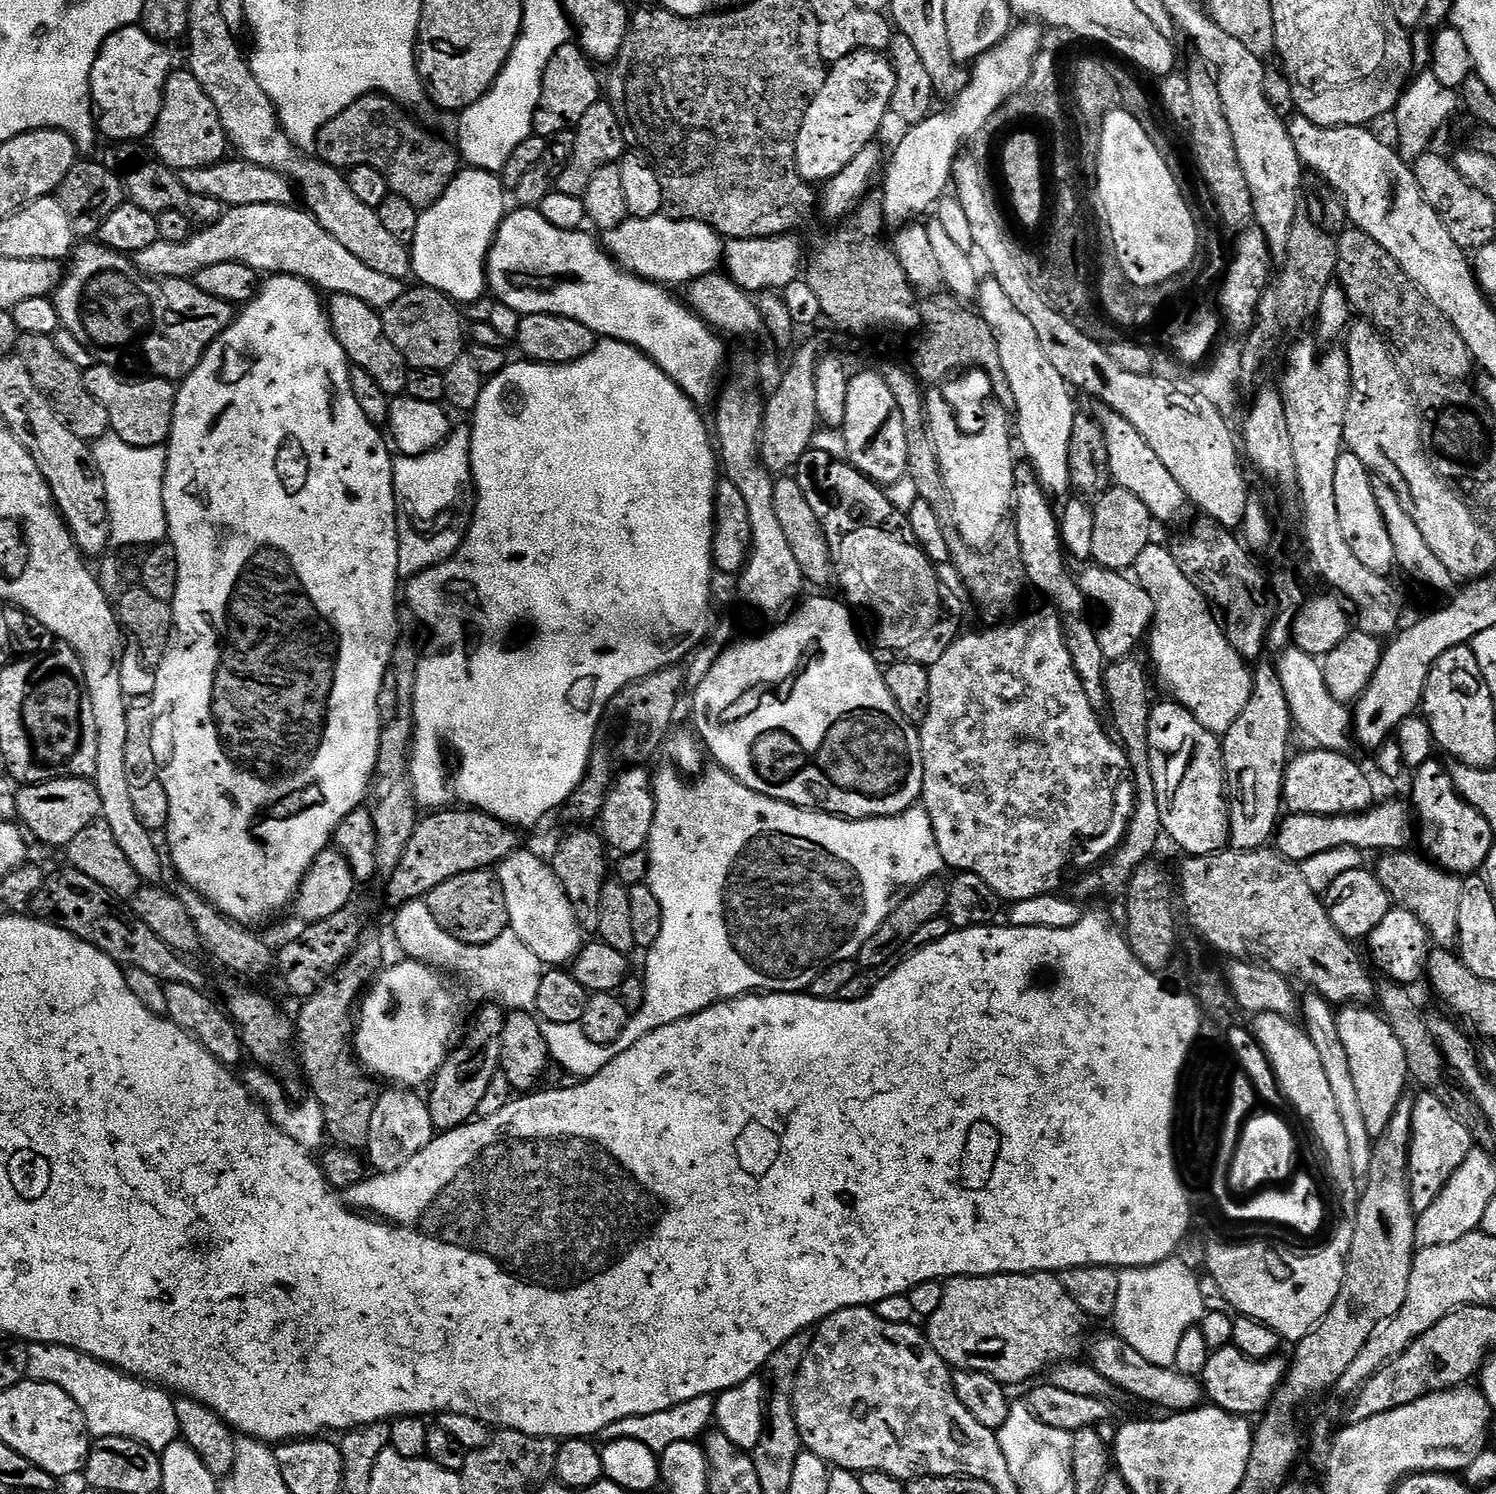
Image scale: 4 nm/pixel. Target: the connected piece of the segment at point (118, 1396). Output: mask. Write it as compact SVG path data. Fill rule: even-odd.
M29 1343L26 1376L39 1384L53 1384L58 1390L66 1390L78 1410L82 1410L89 1437L130 1436L134 1442L157 1454L163 1454L171 1444L177 1443L180 1427L178 1414L174 1414L176 1401L163 1387L138 1380L119 1368L111 1368L61 1344Z

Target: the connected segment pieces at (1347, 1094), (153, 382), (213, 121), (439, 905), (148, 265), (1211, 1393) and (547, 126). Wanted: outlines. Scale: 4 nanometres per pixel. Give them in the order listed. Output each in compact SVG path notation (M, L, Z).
M1308 994L1302 1000L1302 1027L1308 1033L1310 1042L1318 1049L1322 1058L1322 1067L1326 1069L1326 1078L1330 1081L1330 1091L1334 1094L1334 1103L1338 1105L1338 1114L1342 1117L1342 1127L1346 1133L1348 1150L1350 1150L1350 1166L1357 1178L1367 1177L1370 1170L1370 1158L1374 1138L1370 1130L1366 1130L1366 1121L1362 1115L1362 1109L1358 1103L1358 1093L1354 1087L1354 1078L1350 1074L1350 1061L1346 1059L1346 1050L1342 1047L1342 1038L1338 1038L1338 1026L1336 1025L1336 1012L1333 1005L1327 1000L1315 994Z
M97 363L92 368L83 369L84 374L84 381L86 382L86 390L90 390L90 394L94 394L94 398L98 398L98 402L102 402L102 406L106 406L106 414L110 414L110 428L111 431L116 435L118 438L122 438L122 442L126 442L130 446L134 446L135 448L159 448L161 446L167 445L168 443L168 435L172 432L172 423L174 422L174 406L176 405L176 394L178 391L177 385L170 380L157 380L155 378L140 378L144 380L128 380L132 378L125 378L117 369L111 368L110 366L106 366L105 364Z
M191 70L173 71L164 87L162 110L156 119L156 126L150 133L150 141L156 147L159 163L167 164L173 170L201 168L218 164L229 151L228 136L222 130L218 110L206 90L194 78Z
M491 871L458 874L458 878L442 882L442 886L434 886L426 902L438 926L442 926L442 930L446 930L454 938L458 938L458 942L492 944L501 934L509 931L506 894L502 894L502 886Z
M287 204L229 207L218 222L193 231L186 242L158 239L154 246L134 253L138 271L158 280L187 280L206 270L206 266L219 266L222 262L238 262L250 266L258 274L301 276L309 284L315 284L321 293L350 294L377 310L388 308L390 302L398 302L406 290L404 280L370 270L362 258L354 258L311 212Z
M1225 1346L1209 1355L1202 1377L1204 1395L1213 1405L1228 1411L1230 1415L1252 1418L1255 1412L1263 1413L1273 1394L1284 1380L1286 1360L1277 1354L1265 1360L1246 1358L1242 1350Z
M569 42L557 50L554 58L550 58L542 78L540 105L536 107L536 121L532 123L532 130L535 135L551 138L551 136L559 132L575 129L576 124L582 122L586 110L590 110L590 106L594 106L602 98L602 80L596 77L596 68L597 65L588 59L588 55L586 55L579 43Z

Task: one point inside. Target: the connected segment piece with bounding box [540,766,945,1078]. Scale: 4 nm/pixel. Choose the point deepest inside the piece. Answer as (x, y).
(757, 895)

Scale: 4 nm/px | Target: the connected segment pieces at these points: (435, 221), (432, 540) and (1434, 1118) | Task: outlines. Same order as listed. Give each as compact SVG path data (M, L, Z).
M465 167L456 173L446 194L442 194L438 202L434 202L430 207L421 211L418 218L418 234L414 234L414 242L410 245L410 251L415 279L420 279L417 281L423 287L436 288L439 292L451 296L461 305L474 303L483 292L486 292L488 252L492 249L496 232L506 215L504 195L506 195L504 182L497 173Z
M467 427L452 430L448 439L432 452L421 456L397 455L392 462L392 481L396 495L396 525L398 526L398 570L401 577L411 578L428 568L450 559L460 549L472 512L476 509L476 489L472 483L470 442L472 437Z
M1421 1091L1420 1097L1415 1097L1412 1105L1412 1141L1410 1142L1410 1162L1408 1163L1408 1177L1410 1178L1410 1202L1416 1213L1430 1210L1434 1198L1442 1194L1446 1182L1466 1162L1468 1152L1474 1147L1466 1126L1438 1098L1433 1092Z

